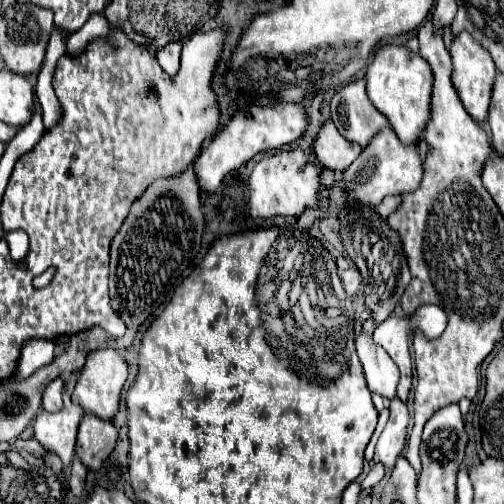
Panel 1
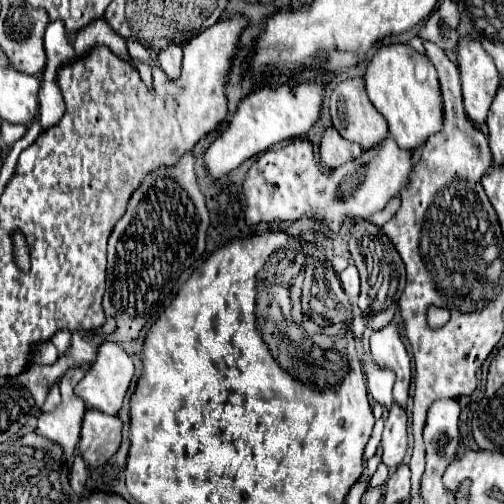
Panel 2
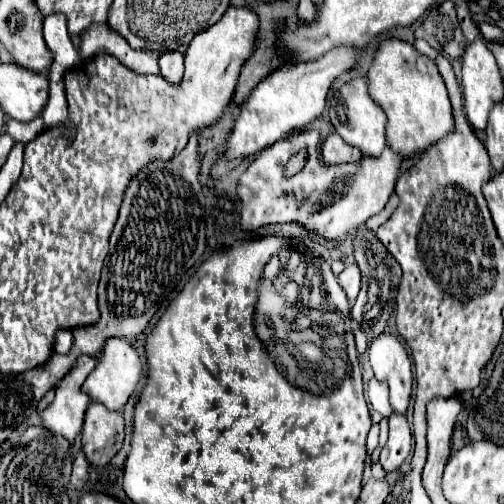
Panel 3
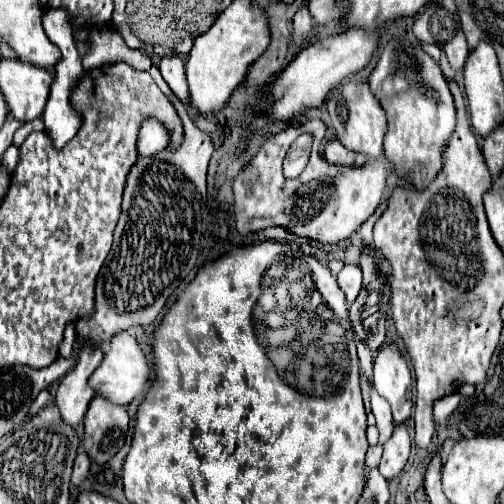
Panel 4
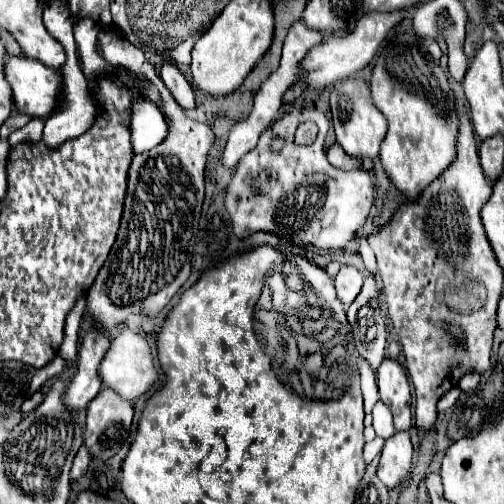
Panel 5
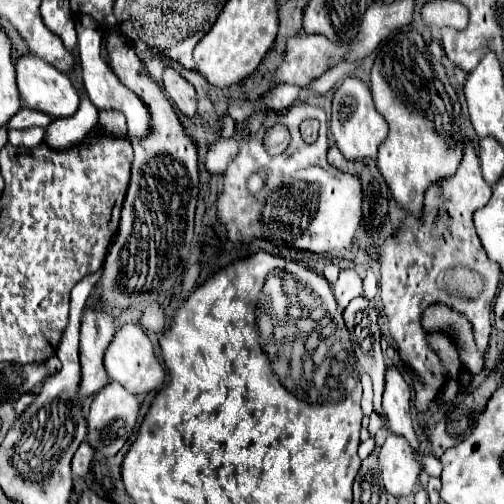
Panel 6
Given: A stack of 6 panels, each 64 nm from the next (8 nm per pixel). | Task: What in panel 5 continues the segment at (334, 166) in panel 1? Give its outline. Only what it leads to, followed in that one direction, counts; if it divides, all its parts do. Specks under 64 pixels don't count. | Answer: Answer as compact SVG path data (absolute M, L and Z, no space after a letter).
M332 144L328 148L328 162L340 170L354 170L354 168L364 168L364 158L356 156L346 156L344 148L340 144Z

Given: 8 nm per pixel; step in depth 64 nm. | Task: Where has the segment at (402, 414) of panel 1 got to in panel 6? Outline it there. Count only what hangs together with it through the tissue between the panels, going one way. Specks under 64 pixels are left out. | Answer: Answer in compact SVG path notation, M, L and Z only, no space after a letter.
M388 434L384 446L378 450L378 468L386 490L394 496L408 496L420 474L420 464L416 462L412 448L402 436Z

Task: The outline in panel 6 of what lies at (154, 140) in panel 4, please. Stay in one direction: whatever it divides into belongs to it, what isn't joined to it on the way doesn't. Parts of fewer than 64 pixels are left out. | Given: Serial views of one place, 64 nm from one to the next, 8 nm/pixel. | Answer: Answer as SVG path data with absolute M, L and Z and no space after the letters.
M80 16L76 22L76 34L78 34L78 58L80 58L80 66L82 66L82 80L84 80L86 92L90 96L90 100L94 102L94 106L98 110L110 110L110 108L120 110L128 120L130 136L134 136L134 140L146 138L152 132L148 106L144 106L144 102L140 102L136 94L130 94L128 88L124 88L124 84L120 84L120 78L114 76L110 64L104 60L102 48L100 48L100 44L102 44L100 26L90 16Z

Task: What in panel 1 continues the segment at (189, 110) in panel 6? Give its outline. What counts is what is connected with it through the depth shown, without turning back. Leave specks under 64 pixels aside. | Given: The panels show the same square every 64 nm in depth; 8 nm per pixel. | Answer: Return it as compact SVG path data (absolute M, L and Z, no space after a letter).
M170 42L170 44L166 44L164 48L158 48L158 52L156 52L158 64L160 64L162 70L164 70L166 74L170 74L170 76L174 76L174 74L178 72L180 48L182 48L180 42Z

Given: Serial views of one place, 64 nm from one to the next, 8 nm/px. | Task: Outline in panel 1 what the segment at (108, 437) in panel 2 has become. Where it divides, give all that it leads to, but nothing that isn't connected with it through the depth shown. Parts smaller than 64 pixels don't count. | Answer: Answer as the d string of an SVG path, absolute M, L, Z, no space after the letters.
M86 414L78 428L76 458L90 470L100 470L110 456L118 438L118 430L108 420Z

